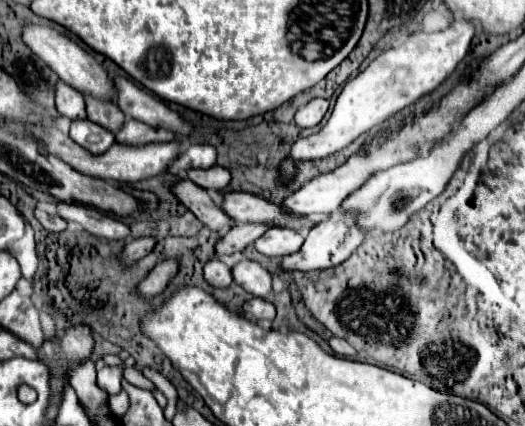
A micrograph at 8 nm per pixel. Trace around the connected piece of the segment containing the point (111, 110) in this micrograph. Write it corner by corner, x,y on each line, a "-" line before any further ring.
84,93
84,101
86,101
88,119
106,127
108,131
116,131
124,123
124,115
112,99
96,99

